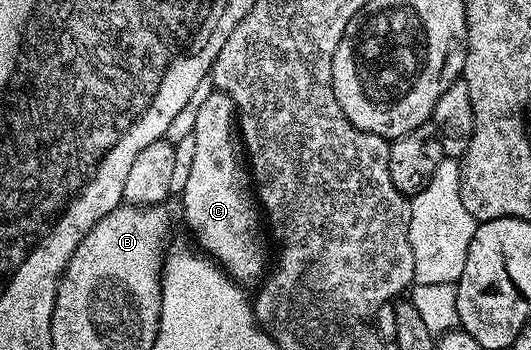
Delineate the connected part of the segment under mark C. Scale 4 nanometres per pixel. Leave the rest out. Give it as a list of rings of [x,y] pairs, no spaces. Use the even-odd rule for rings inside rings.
[[[212,91],[212,94],[201,103],[200,106],[197,104],[196,118],[192,121],[192,129],[190,129],[190,136],[194,139],[194,163],[190,163],[190,176],[186,178],[186,187],[182,194],[182,200],[184,200],[184,221],[188,224],[188,229],[192,234],[190,234],[191,240],[195,242],[197,246],[207,256],[211,257],[213,261],[216,262],[220,268],[227,271],[240,285],[245,287],[259,286],[261,284],[262,278],[266,273],[266,265],[264,269],[264,249],[260,246],[260,225],[262,229],[262,213],[258,208],[257,198],[254,196],[254,185],[250,180],[249,170],[246,168],[246,150],[241,142],[240,134],[238,132],[238,114],[236,112],[236,105],[232,100],[230,100],[224,93],[219,91]]]

